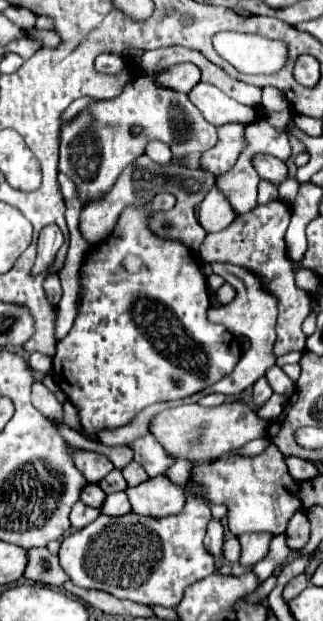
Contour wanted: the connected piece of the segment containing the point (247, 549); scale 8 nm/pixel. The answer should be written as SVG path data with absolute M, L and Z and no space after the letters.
M247 533L241 535L241 565L243 567L253 567L257 561L261 561L267 551L269 551L269 543L271 543L271 535L267 533Z

